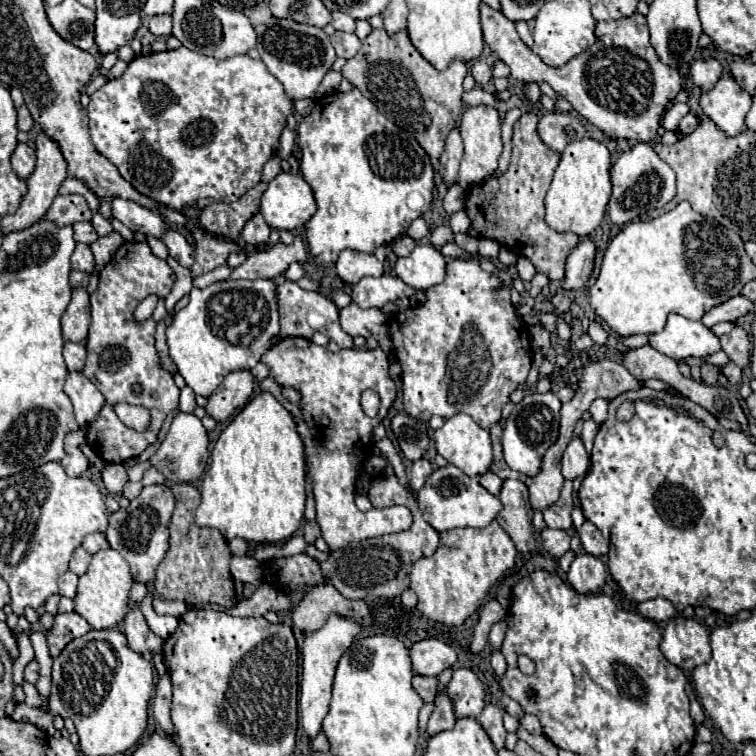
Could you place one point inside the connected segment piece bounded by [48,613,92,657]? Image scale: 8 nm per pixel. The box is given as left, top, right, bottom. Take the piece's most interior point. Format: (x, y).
(68, 626)

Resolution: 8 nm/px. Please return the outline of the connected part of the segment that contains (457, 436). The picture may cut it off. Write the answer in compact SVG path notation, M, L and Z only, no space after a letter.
M456 413L434 431L436 451L468 477L488 471L492 463L492 443L488 431L478 427L472 417Z

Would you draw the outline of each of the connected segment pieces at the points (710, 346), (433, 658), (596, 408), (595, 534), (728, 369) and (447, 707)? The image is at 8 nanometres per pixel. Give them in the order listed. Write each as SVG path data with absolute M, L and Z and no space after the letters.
M676 313L668 315L668 323L660 333L650 335L650 345L674 361L708 357L720 351L720 341L708 327Z
M424 639L410 647L412 671L424 677L436 677L456 663L456 651L440 639Z
M598 398L589 408L592 419L599 425L607 419L609 402L606 399Z
M584 521L580 529L580 541L584 551L594 557L604 557L608 553L608 545L610 545L608 539L590 521Z
M732 361L722 367L722 373L728 377L728 381L730 381L732 385L738 385L738 383L742 381L742 369L740 369L738 365L734 365Z
M438 691L436 699L434 699L434 711L430 715L430 721L428 721L428 735L434 735L434 733L440 733L444 729L452 729L456 723L456 715L454 715L454 709L452 709L452 701L446 693Z

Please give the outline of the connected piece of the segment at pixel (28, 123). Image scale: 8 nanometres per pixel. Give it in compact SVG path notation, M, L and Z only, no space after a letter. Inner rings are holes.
M22 105L22 107L18 109L18 129L20 129L20 131L30 131L32 127L34 127L34 119L32 119L28 107Z

